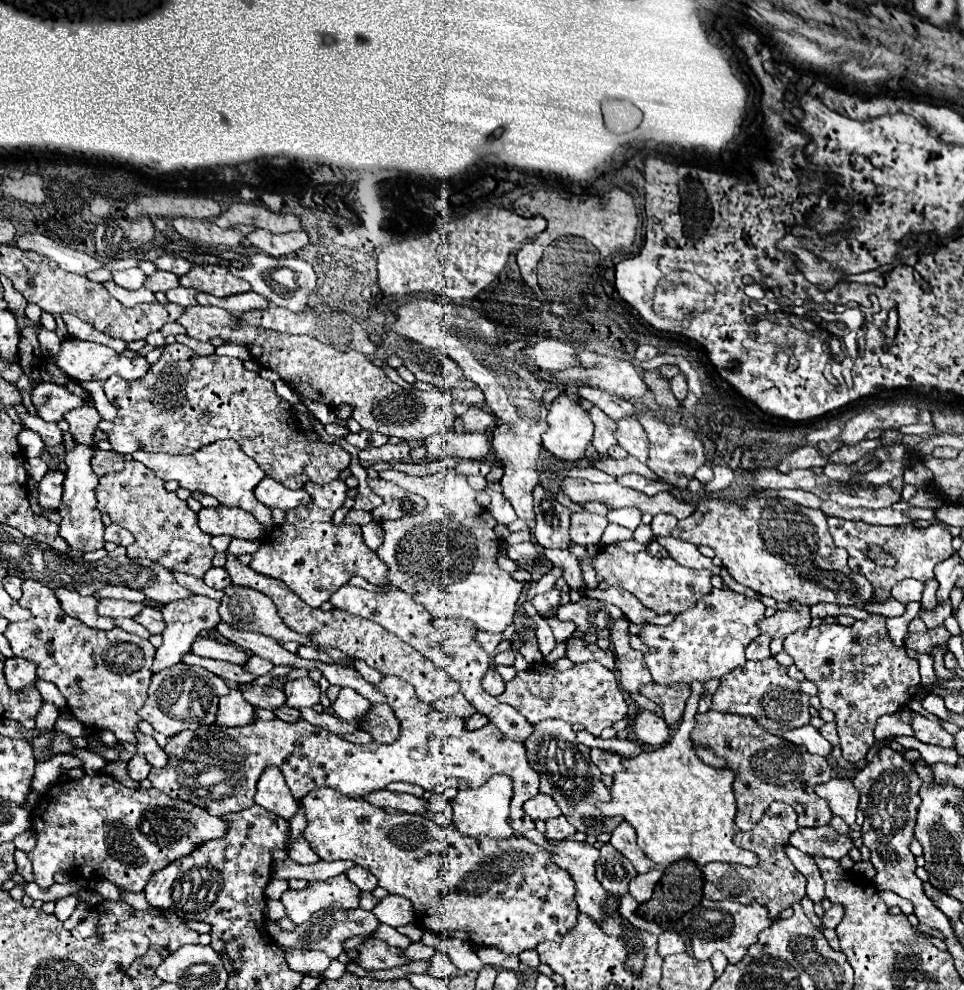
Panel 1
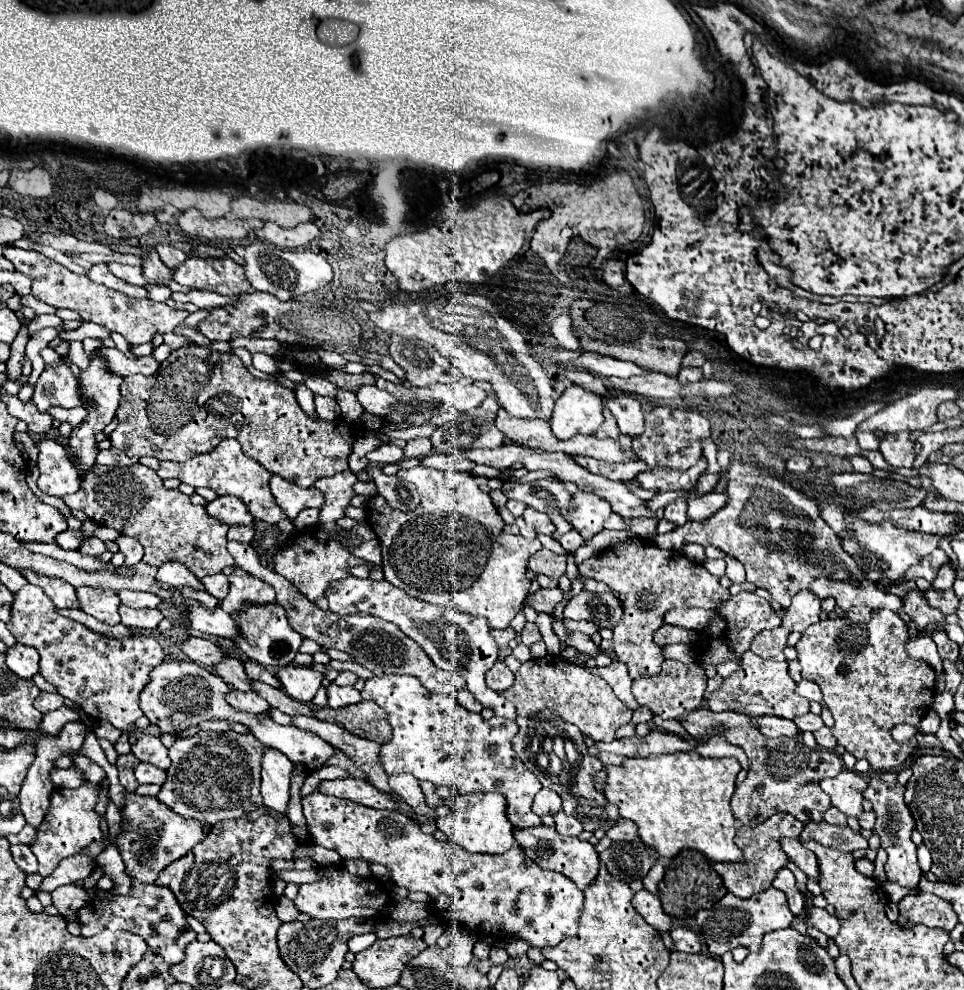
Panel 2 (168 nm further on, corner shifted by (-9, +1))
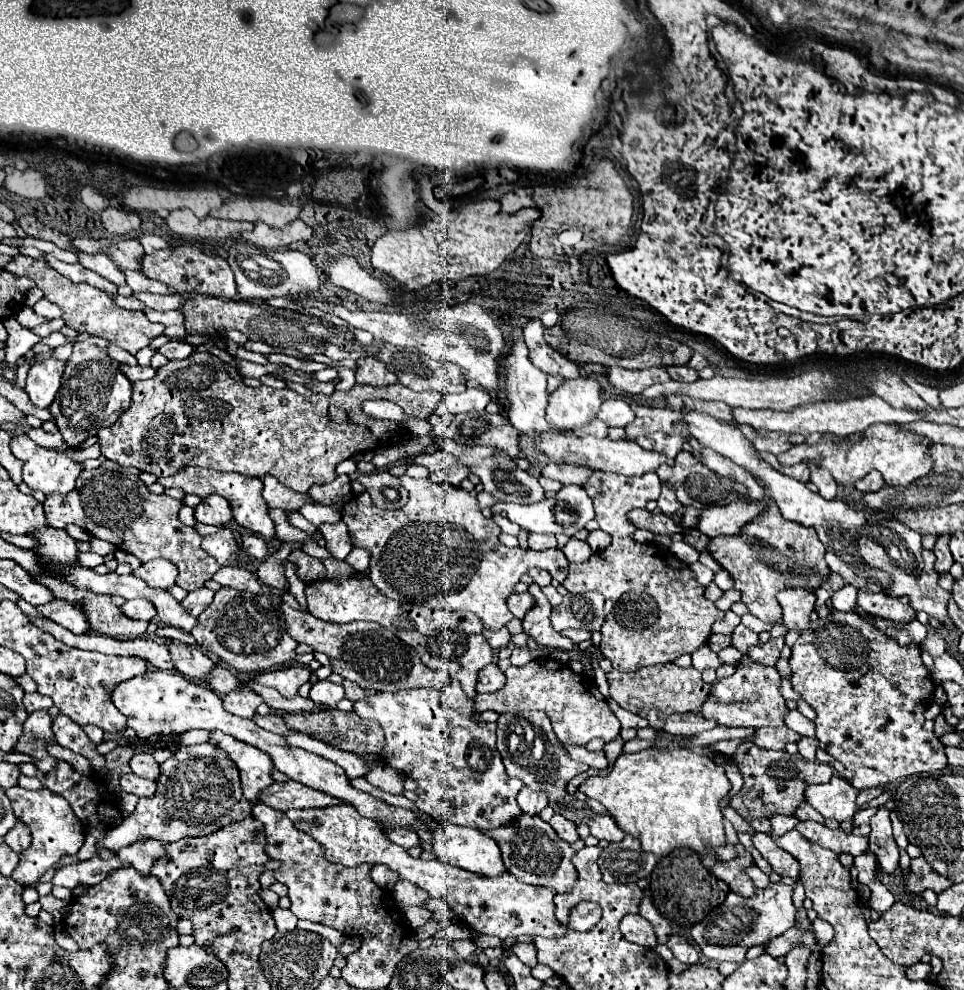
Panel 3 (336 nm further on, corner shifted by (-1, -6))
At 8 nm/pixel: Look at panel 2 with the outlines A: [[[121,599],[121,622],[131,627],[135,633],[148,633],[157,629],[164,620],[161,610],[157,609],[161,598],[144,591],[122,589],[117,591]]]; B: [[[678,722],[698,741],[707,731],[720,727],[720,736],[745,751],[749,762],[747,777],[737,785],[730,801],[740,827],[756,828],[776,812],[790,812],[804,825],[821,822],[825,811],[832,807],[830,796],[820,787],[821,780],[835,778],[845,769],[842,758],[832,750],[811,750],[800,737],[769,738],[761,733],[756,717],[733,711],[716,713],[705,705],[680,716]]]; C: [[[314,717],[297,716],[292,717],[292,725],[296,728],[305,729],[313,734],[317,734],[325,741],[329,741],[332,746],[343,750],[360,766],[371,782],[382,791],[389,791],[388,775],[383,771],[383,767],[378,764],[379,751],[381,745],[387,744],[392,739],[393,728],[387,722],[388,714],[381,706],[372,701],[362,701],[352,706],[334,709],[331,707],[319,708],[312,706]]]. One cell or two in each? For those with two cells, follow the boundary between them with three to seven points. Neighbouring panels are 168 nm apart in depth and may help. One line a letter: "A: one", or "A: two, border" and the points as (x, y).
A: two, border (122, 605), (136, 608), (156, 608)
B: one
C: two, border (314, 717), (340, 725), (351, 733), (371, 739), (380, 745)

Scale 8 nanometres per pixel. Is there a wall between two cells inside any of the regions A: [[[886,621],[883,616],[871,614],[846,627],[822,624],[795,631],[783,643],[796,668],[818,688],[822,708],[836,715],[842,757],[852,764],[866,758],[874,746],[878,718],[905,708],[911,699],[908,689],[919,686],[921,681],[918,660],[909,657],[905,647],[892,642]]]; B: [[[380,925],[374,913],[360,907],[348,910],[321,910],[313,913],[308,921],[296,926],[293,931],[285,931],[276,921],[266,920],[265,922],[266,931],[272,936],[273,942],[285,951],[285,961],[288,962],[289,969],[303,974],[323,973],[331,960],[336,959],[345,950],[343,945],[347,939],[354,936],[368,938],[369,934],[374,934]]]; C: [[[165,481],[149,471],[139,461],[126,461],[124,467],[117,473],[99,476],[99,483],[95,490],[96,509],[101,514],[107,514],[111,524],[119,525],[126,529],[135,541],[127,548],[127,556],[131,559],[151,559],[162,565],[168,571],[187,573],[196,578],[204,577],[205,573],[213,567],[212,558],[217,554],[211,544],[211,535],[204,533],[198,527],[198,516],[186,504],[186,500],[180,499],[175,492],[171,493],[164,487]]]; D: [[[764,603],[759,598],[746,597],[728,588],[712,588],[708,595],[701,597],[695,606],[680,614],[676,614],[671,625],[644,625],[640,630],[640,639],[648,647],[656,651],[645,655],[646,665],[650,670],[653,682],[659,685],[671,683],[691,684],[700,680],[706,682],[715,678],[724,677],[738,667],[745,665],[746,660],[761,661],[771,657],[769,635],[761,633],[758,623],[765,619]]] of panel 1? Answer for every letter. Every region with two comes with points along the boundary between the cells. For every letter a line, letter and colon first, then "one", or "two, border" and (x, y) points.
A: one
B: two, border (285, 952), (292, 948), (313, 949), (322, 951), (331, 959)
C: one
D: two, border (761, 634), (744, 650), (746, 659)

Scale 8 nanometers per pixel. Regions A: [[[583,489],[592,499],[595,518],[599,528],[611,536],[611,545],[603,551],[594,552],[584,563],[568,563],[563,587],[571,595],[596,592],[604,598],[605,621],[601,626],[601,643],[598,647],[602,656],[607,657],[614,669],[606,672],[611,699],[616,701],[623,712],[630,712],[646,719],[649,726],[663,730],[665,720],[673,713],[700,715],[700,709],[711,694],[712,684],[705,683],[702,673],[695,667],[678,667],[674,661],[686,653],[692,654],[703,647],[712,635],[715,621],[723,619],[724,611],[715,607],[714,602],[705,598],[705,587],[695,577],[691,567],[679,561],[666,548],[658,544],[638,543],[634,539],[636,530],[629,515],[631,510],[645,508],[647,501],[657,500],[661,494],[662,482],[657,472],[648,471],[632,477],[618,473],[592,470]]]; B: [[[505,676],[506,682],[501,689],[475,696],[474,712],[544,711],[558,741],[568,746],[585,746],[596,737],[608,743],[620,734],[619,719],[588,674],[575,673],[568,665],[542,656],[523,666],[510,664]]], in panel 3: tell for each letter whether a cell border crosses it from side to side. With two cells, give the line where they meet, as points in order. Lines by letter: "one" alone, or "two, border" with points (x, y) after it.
A: two, border (673, 662), (649, 664), (632, 671), (614, 668)
B: one

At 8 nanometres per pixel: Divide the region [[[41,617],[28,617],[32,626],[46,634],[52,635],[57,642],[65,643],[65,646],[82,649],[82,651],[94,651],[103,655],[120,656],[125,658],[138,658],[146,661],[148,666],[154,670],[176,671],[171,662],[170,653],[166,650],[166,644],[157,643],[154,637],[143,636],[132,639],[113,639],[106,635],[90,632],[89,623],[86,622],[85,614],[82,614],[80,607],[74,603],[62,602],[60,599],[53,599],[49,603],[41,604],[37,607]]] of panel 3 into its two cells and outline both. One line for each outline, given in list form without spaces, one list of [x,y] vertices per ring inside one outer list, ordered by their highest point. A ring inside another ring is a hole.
[[[54,598],[49,603],[39,605],[37,611],[50,622],[64,627],[65,630],[69,630],[75,635],[90,632],[85,614],[82,614],[80,607],[75,606],[74,603],[62,602],[62,600]]]
[[[28,617],[32,626],[37,627],[38,630],[44,631],[46,634],[52,635],[57,639],[57,642],[65,643],[65,646],[75,647],[76,649],[82,649],[82,651],[94,651],[103,655],[120,656],[125,658],[138,658],[142,661],[146,661],[148,666],[154,670],[162,671],[176,671],[175,666],[171,662],[170,653],[166,650],[166,644],[157,643],[154,637],[148,638],[143,636],[132,639],[113,639],[106,635],[100,635],[98,633],[87,632],[79,635],[71,633],[69,630],[65,630],[64,627],[56,625],[56,623],[50,622],[49,619],[41,617]]]

